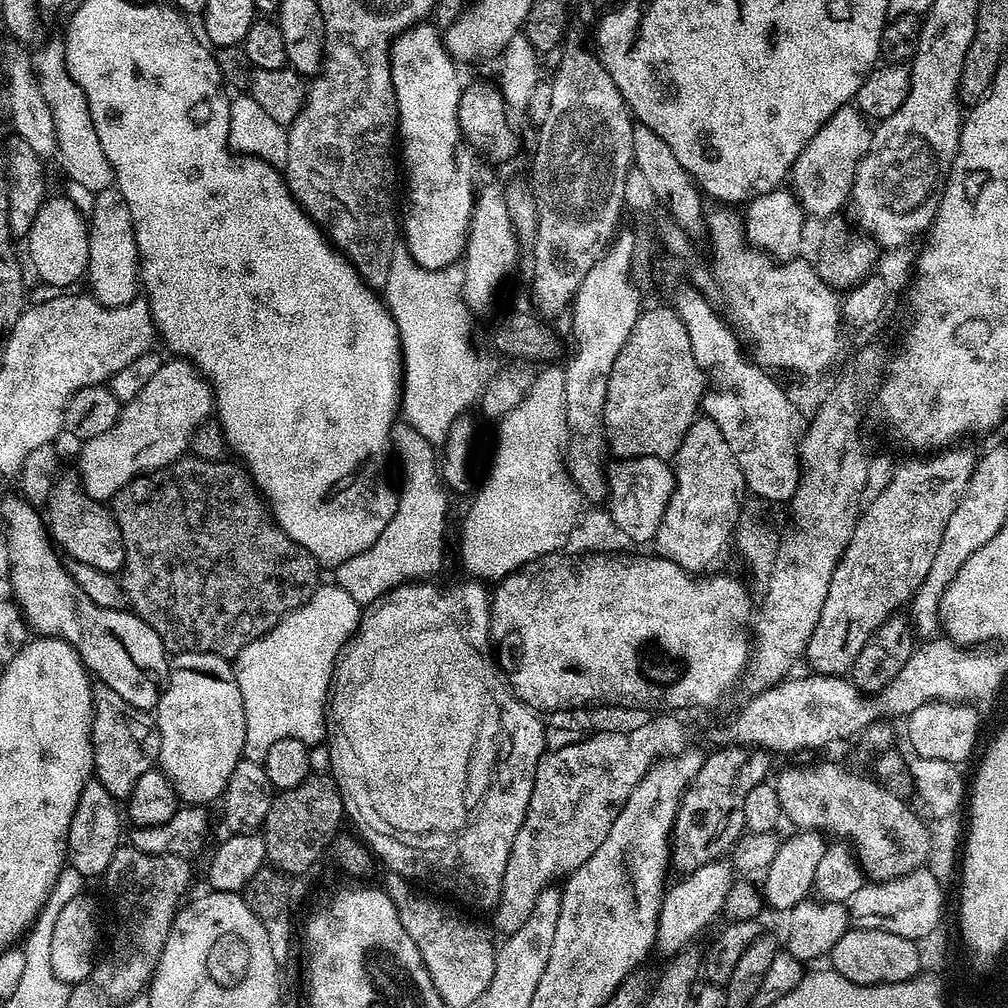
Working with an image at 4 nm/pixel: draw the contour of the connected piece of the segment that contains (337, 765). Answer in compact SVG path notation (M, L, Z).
M463 578L457 584L428 584L432 582L411 582L400 584L396 588L389 591L383 598L371 609L372 612L363 617L360 626L356 630L355 636L352 637L345 651L340 653L340 659L336 662L336 670L332 674L332 686L328 693L328 707L326 709L326 749L330 754L330 775L336 779L336 785L340 791L342 798L342 806L344 807L345 817L356 826L360 832L359 837L363 843L369 848L369 851L380 861L380 859L388 866L389 873L411 878L413 881L425 880L428 884L433 884L436 888L441 888L444 892L449 892L456 900L461 900L464 904L469 904L472 908L488 908L495 909L496 903L500 900L500 891L502 890L502 878L506 874L506 862L510 858L510 850L514 846L514 834L518 834L518 830L522 826L522 822L526 818L526 810L530 802L530 794L534 786L534 774L541 756L545 753L545 748L541 745L543 731L538 716L532 711L528 705L516 698L515 692L500 677L500 672L496 669L496 664L492 661L492 648L488 645L488 636L490 637L490 621L492 619L492 597L489 589L481 581L475 578Z

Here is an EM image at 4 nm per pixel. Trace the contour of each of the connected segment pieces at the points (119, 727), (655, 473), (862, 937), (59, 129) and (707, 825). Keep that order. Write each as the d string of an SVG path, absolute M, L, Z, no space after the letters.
M97 683L92 690L92 766L95 779L110 790L117 802L127 801L134 782L153 771L160 758L160 731L151 711L130 706L126 698L114 694L110 686Z
M659 456L625 457L614 463L607 469L608 511L612 521L634 544L649 543L655 539L657 532L657 526L650 524L650 520L656 516L656 520L661 522L675 488L675 471Z
M849 927L838 942L834 942L830 953L831 971L842 974L842 978L850 978L855 984L893 984L906 982L921 975L922 961L919 957L917 941L902 938L898 934L890 934L886 930L870 930L869 928Z
M63 39L52 40L40 53L35 53L34 67L36 77L42 86L42 95L50 106L50 114L54 116L54 130L56 131L56 148L58 160L64 163L68 176L74 183L89 193L95 194L109 187L114 180L112 165L102 150L98 140L94 122L90 118L89 106L86 102L84 91L70 78L64 66Z
M724 746L705 759L702 770L690 782L680 800L680 809L670 829L670 864L680 874L689 874L707 864L727 857L741 836L745 835L746 794L765 783L769 753L743 746Z

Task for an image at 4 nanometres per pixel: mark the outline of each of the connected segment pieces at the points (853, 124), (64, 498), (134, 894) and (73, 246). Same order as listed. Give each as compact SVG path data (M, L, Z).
M855 106L840 108L824 127L806 142L802 154L792 163L790 191L809 217L832 216L850 200L852 182L866 150L870 150L873 129Z
M57 475L48 494L46 527L51 539L68 560L86 562L86 566L94 566L94 570L113 574L123 569L124 543L116 519L101 501L90 498L90 494L86 494L79 475Z
M131 846L117 848L114 858L110 858L110 866L106 866L102 883L112 903L116 929L112 932L108 953L99 957L90 977L91 983L109 1001L129 1000L141 995L151 985L166 946L166 938L182 904L180 895L192 878L188 864L189 861L183 856L148 854Z
M47 197L26 237L28 256L39 278L56 290L64 290L85 277L89 262L88 229L85 217L68 198Z

